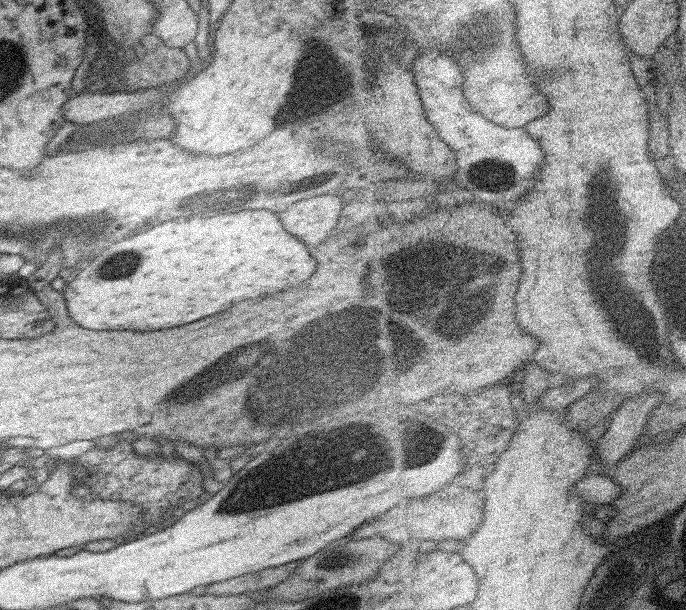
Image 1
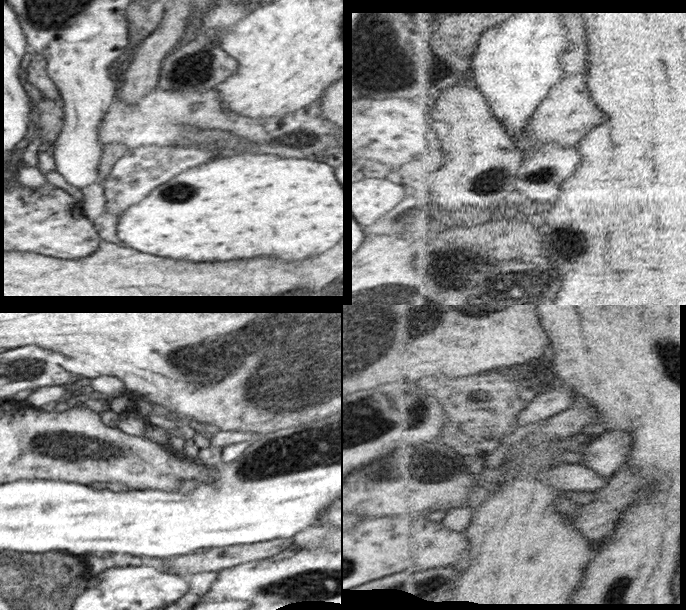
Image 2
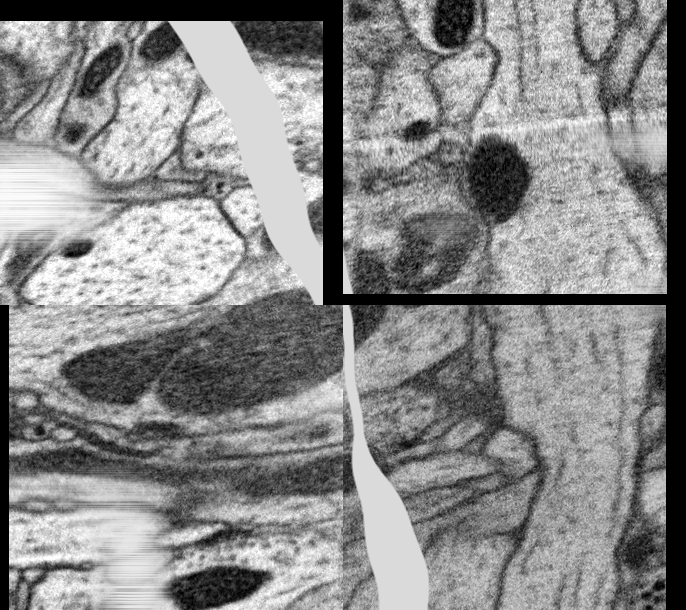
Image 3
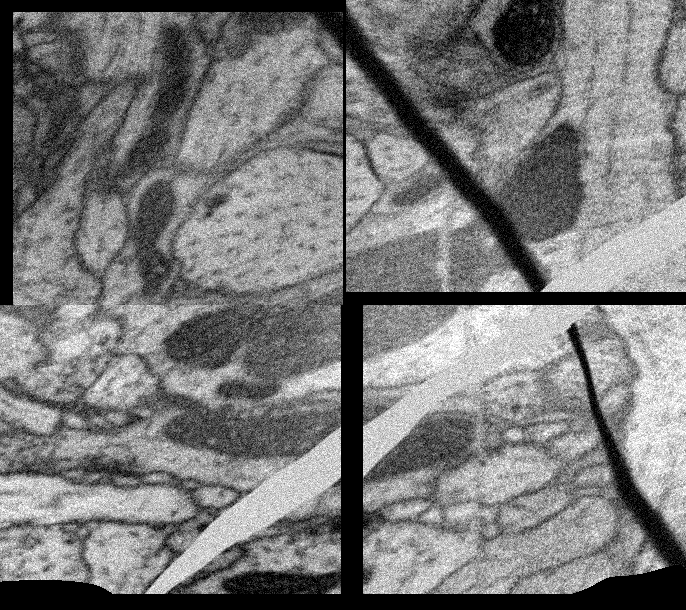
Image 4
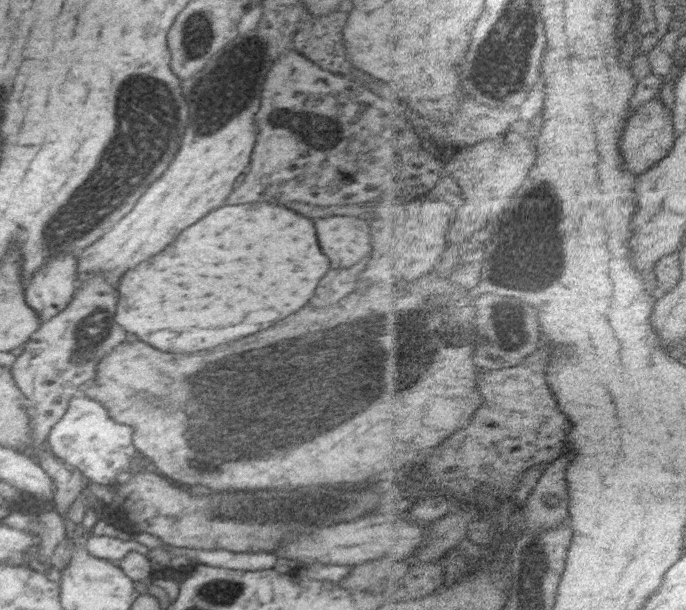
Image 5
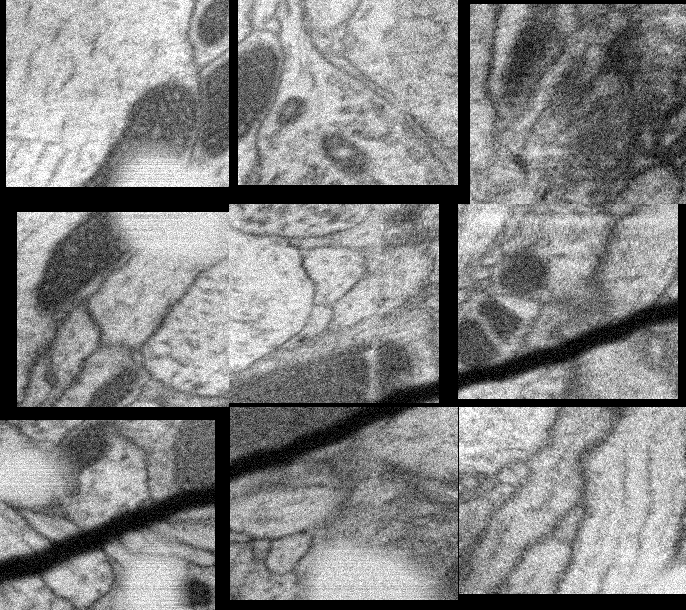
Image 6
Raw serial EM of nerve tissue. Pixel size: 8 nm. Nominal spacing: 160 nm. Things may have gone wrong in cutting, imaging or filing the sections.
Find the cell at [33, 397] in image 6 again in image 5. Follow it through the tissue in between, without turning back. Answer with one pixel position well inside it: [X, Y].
[7, 321]

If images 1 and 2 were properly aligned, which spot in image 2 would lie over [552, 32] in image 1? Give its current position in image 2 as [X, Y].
[638, 43]

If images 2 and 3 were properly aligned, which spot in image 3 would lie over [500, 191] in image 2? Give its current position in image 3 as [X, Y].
[432, 131]

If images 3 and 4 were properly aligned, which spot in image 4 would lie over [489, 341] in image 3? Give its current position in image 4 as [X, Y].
[612, 341]

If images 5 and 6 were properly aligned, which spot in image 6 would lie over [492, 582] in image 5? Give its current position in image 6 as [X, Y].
[487, 550]

